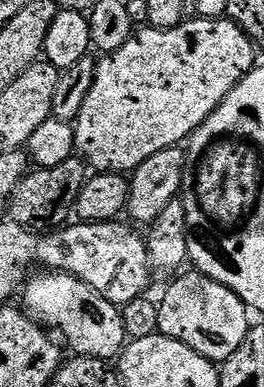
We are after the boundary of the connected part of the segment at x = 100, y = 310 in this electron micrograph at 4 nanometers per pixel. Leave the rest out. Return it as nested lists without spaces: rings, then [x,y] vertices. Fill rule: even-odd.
[[[41,271],[41,274],[33,277],[31,275],[26,280],[23,287],[26,312],[44,328],[57,331],[65,339],[70,349],[77,353],[76,356],[93,357],[106,361],[112,359],[111,357],[116,358],[127,337],[120,308],[73,274],[66,271],[51,272],[55,271]]]

